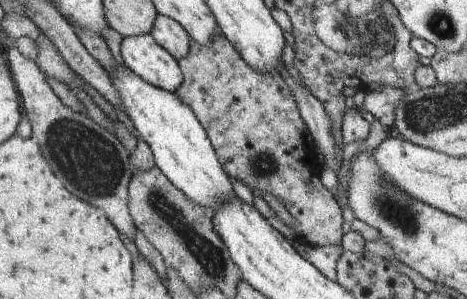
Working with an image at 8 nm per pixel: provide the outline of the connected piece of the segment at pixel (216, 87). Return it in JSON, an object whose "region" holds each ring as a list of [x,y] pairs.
{"region":[[[221,33],[214,34],[208,44],[198,44],[190,38],[188,56],[180,58],[177,63],[182,71],[183,80],[175,94],[190,106],[194,116],[206,130],[226,174],[248,186],[254,196],[274,194],[294,216],[297,223],[294,231],[297,238],[304,243],[320,247],[340,245],[344,224],[340,205],[322,184],[318,174],[310,172],[306,162],[308,152],[304,142],[305,122],[282,74],[278,70],[260,72],[258,68],[252,68]]]}

